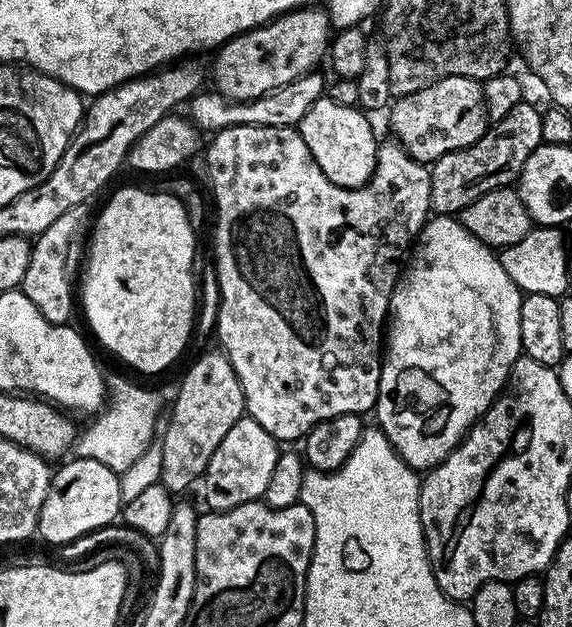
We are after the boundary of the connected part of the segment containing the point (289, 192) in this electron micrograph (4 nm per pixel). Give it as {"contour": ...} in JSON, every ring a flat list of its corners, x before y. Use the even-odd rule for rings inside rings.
{"contour":[[241,124,240,126,232,126,231,128,222,128,219,132,213,133,209,137,208,143,204,148,204,156,206,152,206,172,210,175,210,184,214,187,214,200,218,203,218,225,214,228,214,260,218,263,218,344,217,347,226,355,228,362,232,364,232,370,236,372,236,378,240,382,240,390,244,392,244,402,246,403,245,415,249,419,260,422,260,426,264,426,264,430,268,430,268,434,272,434,274,439,279,442,285,440,301,441,311,430,320,422,336,418,340,414,366,414,366,411,373,409,378,402,378,387,380,386,380,374,382,373,382,361,384,359,384,325,388,320,390,311,390,299,394,293,394,288,398,284,404,267,404,261,407,259,408,253,411,251,412,245,417,241,419,232,426,225,428,217,431,215,430,207,430,169,427,165,421,164,419,160,413,160,407,152,402,149,402,145,397,142,379,143,378,145,378,161,374,167,374,172,370,176,370,181,359,188,345,188,344,186,336,186,336,182,332,182,324,174,324,170,320,170,320,166,312,158,312,154,308,150,308,146,304,142,302,133,297,127,293,128,277,128,276,126,256,126,255,124]]}

